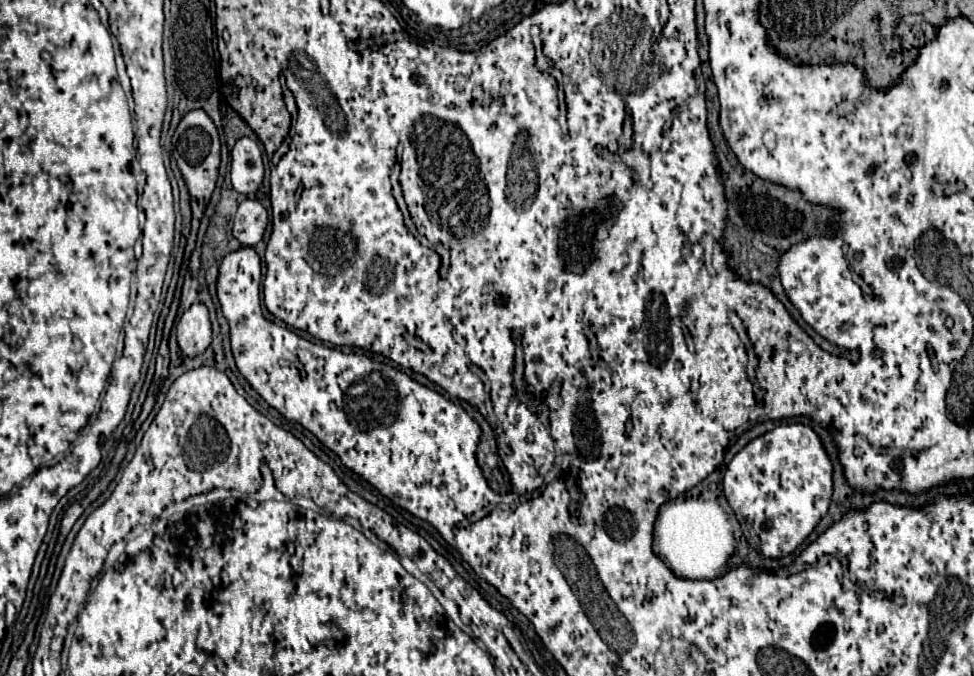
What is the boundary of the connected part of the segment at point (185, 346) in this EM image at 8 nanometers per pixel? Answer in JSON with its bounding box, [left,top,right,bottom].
[177,303,211,357]

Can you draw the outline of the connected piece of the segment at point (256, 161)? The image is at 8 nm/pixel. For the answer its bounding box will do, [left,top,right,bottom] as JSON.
[231,137,263,195]

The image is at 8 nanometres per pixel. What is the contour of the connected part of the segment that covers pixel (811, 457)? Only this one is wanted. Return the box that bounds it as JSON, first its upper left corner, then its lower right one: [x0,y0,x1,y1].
[723,425,833,557]

